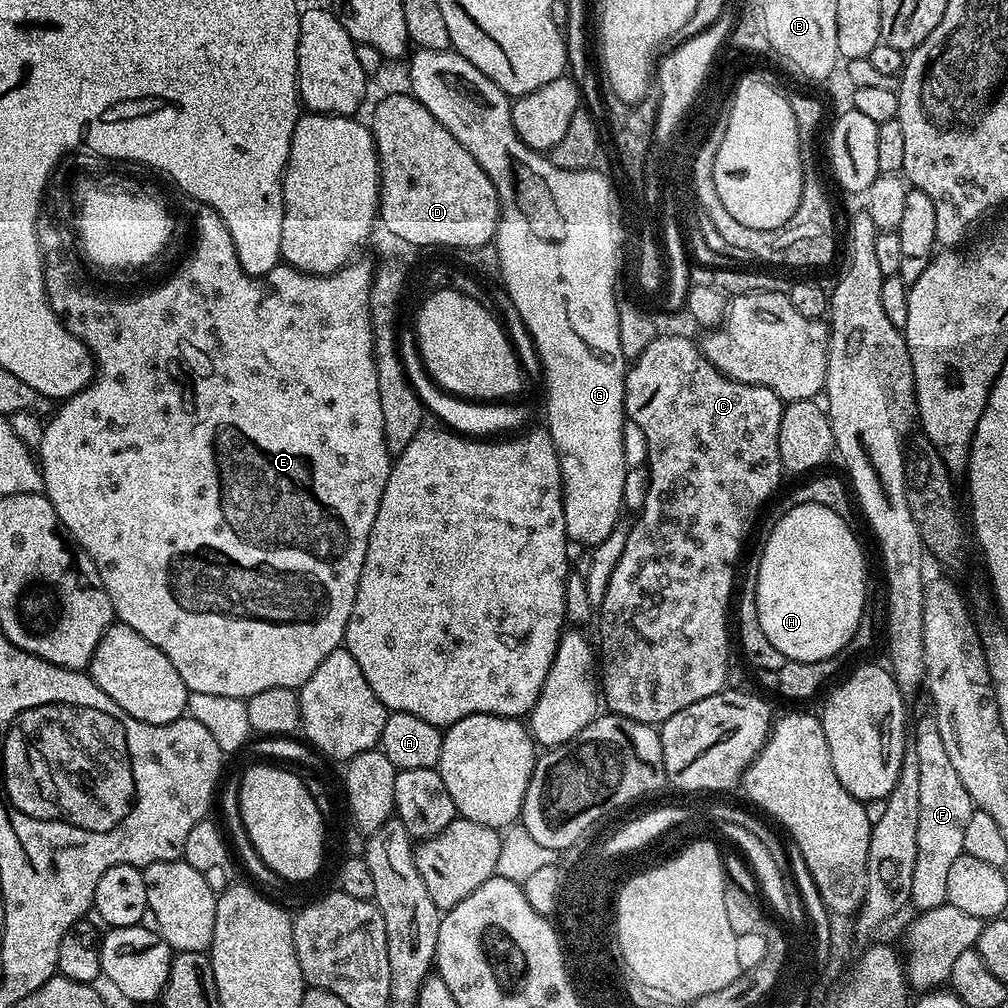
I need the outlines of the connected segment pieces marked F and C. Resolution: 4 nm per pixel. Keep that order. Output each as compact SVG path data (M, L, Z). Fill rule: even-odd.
M927 715L917 722L916 741L914 741L918 754L918 836L909 897L911 907L916 907L916 910L937 908L946 902L946 877L950 875L950 866L954 863L954 858L964 855L962 838L966 834L966 822L970 822L970 814L974 811L970 794L966 794L966 786L962 786L950 757L946 755L946 746L942 746L942 734L938 734L935 715Z
M658 334L654 338L654 342L650 342L650 346L646 346L646 350L642 350L642 354L637 360L631 361L630 367L624 373L624 411L627 419L636 423L638 431L644 435L644 444L648 447L648 493L644 496L644 509L640 512L640 517L636 520L636 525L628 528L628 537L626 538L626 550L622 550L622 558L618 558L618 566L614 566L614 574L610 574L610 582L606 586L606 598L602 598L602 602L598 605L598 620L600 616L600 644L598 640L598 676L602 681L602 700L606 705L609 713L625 716L631 720L637 720L643 724L659 726L665 720L669 720L674 714L678 714L678 710L686 710L686 706L690 706L694 702L702 702L702 698L710 698L715 692L721 691L727 682L727 668L730 665L728 658L728 624L730 628L730 604L728 608L728 599L734 596L734 581L738 576L738 567L736 568L736 559L740 556L740 543L744 540L744 531L748 528L748 523L752 520L752 515L760 508L760 503L775 490L780 484L780 476L782 477L782 469L780 466L780 455L778 454L778 426L782 422L782 414L784 413L784 404L780 396L774 394L774 390L770 390L766 386L758 386L757 384L743 384L737 380L731 380L729 376L724 376L718 371L713 364L704 356L701 345L696 344L692 340L687 340L684 336L664 336Z

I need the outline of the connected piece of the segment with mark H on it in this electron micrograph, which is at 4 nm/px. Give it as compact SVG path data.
M821 504L794 506L775 523L760 552L760 565L754 568L758 622L762 622L762 631L773 646L782 650L785 661L818 662L841 655L854 638L866 609L868 568L864 565L864 548L852 533L849 521Z

